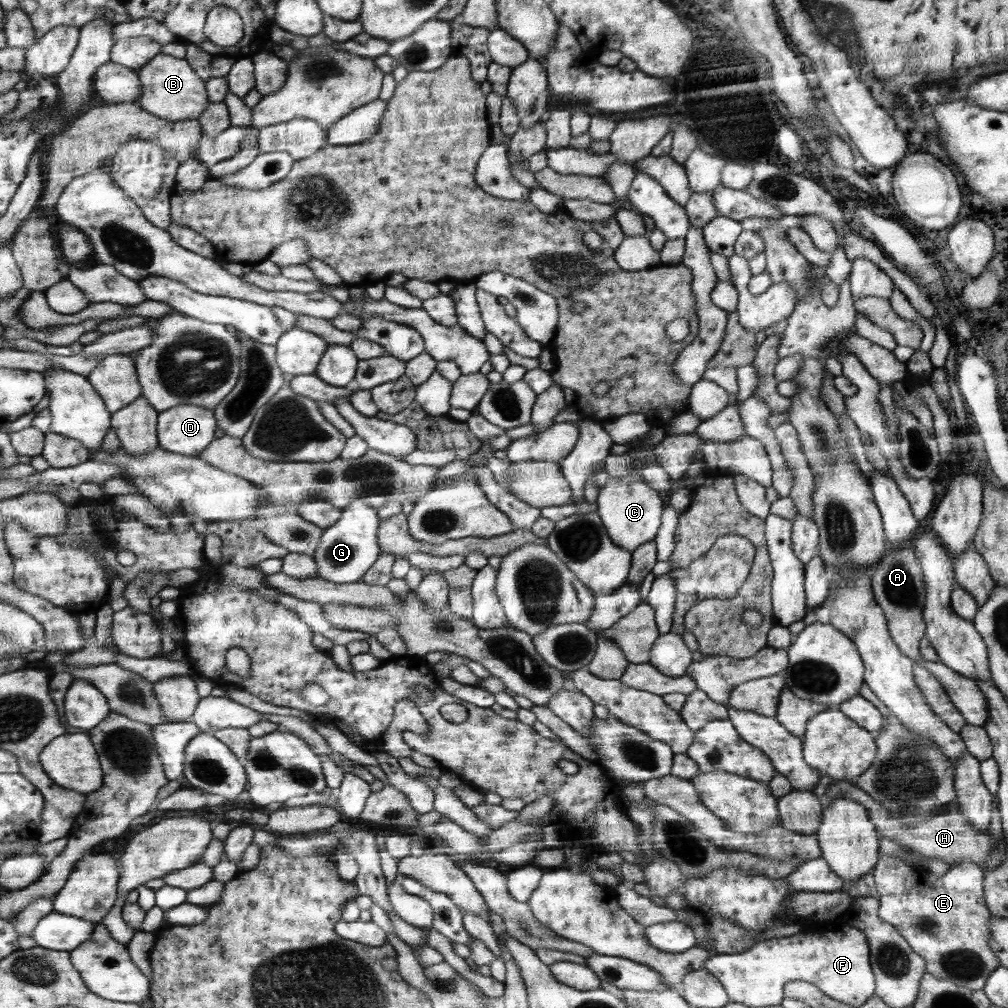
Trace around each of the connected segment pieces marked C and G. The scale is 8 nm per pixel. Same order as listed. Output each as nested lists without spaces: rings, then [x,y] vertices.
[[[632,474],[611,477],[608,484],[599,490],[596,512],[601,515],[601,521],[614,543],[632,553],[645,542],[653,540],[660,528],[660,514],[664,506],[658,493],[657,490],[650,488],[646,481]]]
[[[365,498],[356,500],[341,509],[341,515],[337,522],[325,528],[317,553],[312,557],[318,566],[318,575],[316,576],[334,584],[350,584],[361,581],[382,554],[377,541],[380,521],[377,510]]]

